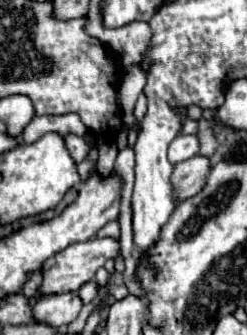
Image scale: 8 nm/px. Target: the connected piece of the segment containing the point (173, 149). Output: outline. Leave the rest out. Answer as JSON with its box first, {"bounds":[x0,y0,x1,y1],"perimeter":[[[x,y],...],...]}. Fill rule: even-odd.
{"bounds":[169,135,199,165],"perimeter":[[[177,135],[169,145],[169,161],[173,165],[193,157],[199,153],[199,139],[197,135]]]}

